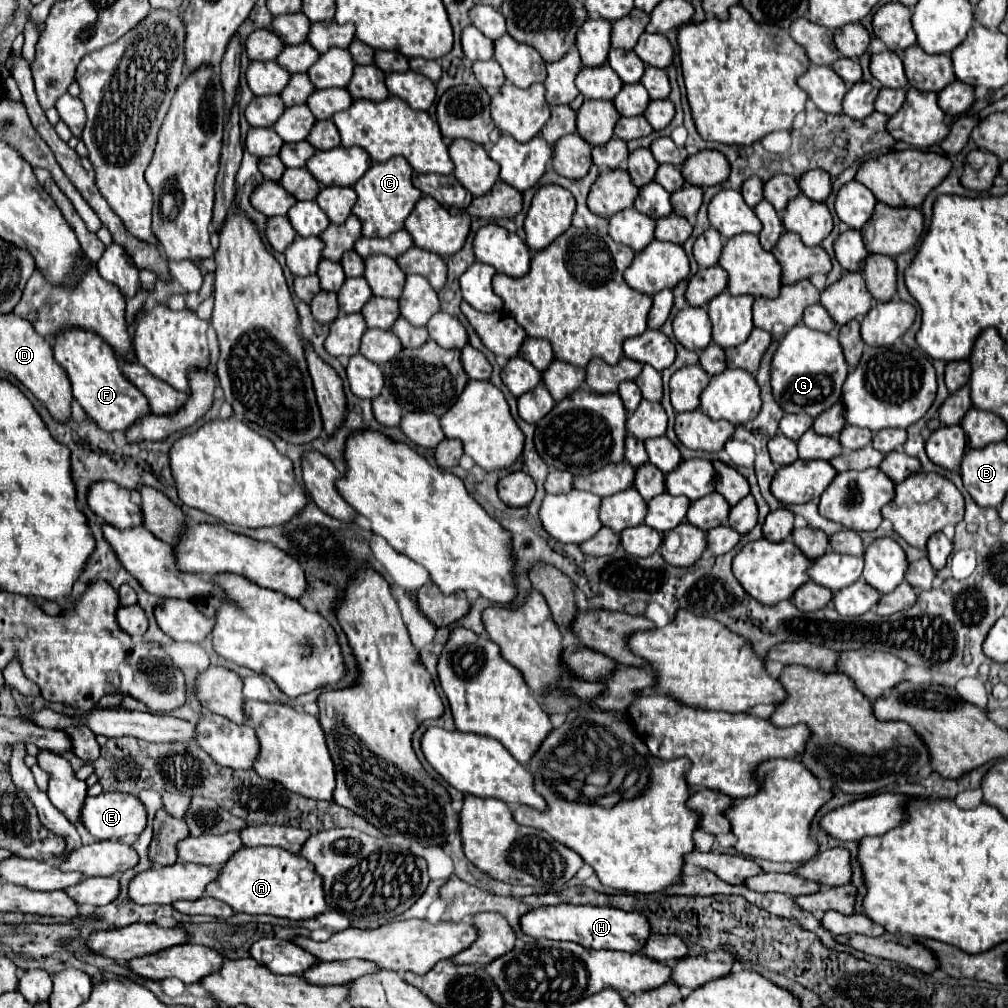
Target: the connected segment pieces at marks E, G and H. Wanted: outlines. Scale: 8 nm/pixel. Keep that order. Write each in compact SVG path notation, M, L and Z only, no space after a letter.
M102 793L98 797L86 797L80 809L80 823L96 839L124 839L128 835L140 835L146 827L146 811L138 797L126 793Z
M798 323L782 339L772 359L772 391L774 399L786 413L808 413L818 417L822 411L840 401L842 383L848 375L848 365L842 355L842 347L836 337L814 331L804 323Z
M540 905L530 909L520 917L520 927L528 937L534 939L554 939L554 941L574 941L590 949L614 949L638 953L640 943L648 939L650 925L640 913L626 913L614 907L592 907L592 905Z

